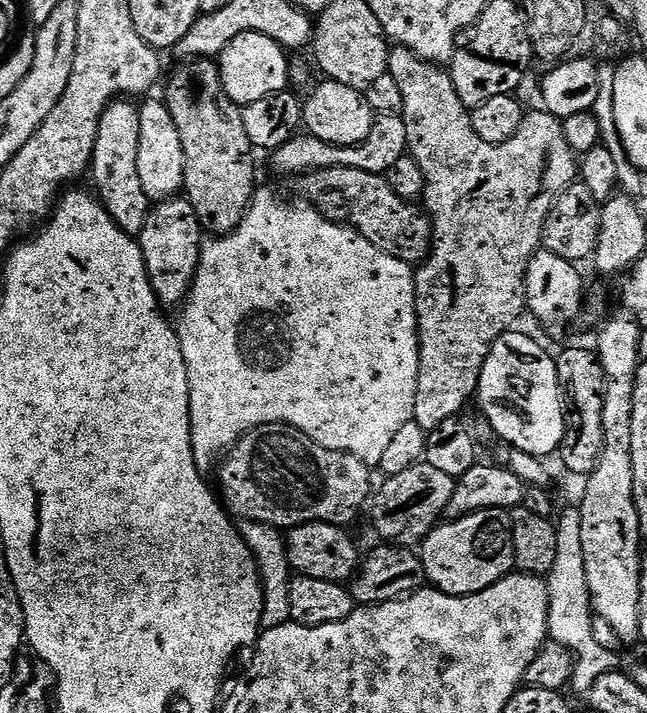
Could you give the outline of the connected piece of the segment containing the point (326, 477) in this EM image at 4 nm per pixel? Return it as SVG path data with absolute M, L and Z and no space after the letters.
M263 424L247 432L219 461L220 488L218 496L223 507L237 521L268 524L271 528L291 530L300 524L326 522L349 526L360 511L365 511L374 492L369 465L363 464L348 452L323 448L318 442L288 424Z

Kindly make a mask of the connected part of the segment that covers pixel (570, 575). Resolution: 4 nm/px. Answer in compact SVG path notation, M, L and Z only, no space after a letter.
M579 507L568 508L559 517L556 524L558 534L558 558L554 558L554 566L548 571L548 597L550 610L548 611L548 635L551 639L562 642L576 657L576 669L572 675L571 691L587 694L602 678L602 674L613 671L617 667L617 653L602 650L594 638L592 621L592 599L590 586L586 586L586 562L582 562L582 518Z

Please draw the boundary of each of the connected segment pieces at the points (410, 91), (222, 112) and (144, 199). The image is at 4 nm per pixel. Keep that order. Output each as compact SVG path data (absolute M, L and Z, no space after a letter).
M399 46L393 47L388 53L387 75L394 78L395 85L402 92L402 115L406 122L406 142L408 143L407 155L418 162L418 170L422 170L424 179L424 194L422 197L422 207L428 214L428 219L432 222L432 251L423 263L415 269L416 277L416 337L418 338L418 386L414 394L414 410L412 419L422 426L424 433L434 430L434 426L442 426L442 422L455 420L461 415L460 411L468 404L468 399L477 395L480 387L480 371L486 362L486 358L499 336L504 335L513 327L512 324L520 315L525 315L526 301L524 299L524 279L526 278L526 266L530 258L539 252L542 245L542 230L546 222L546 214L552 208L552 203L556 201L561 192L574 183L578 176L578 157L570 150L566 142L566 136L562 134L562 123L557 117L549 112L537 110L529 111L524 117L524 121L518 126L514 138L510 138L501 144L491 144L482 142L478 134L474 134L472 125L472 113L470 109L458 98L454 90L454 82L451 75L441 65L432 64L429 60L423 60L418 54L414 54L409 48Z
M188 58L180 62L180 65L173 70L172 77L168 80L166 103L170 110L170 118L174 118L174 126L178 126L178 138L182 138L182 154L186 162L183 195L194 206L194 214L198 214L198 222L205 233L211 234L213 237L229 236L240 225L244 215L248 213L248 208L252 205L252 198L258 191L258 183L256 184L256 160L252 157L254 149L250 138L246 138L246 126L242 126L241 105L235 104L226 94L226 90L222 86L222 74L220 73L219 63L212 58Z
M121 98L112 101L112 105L102 114L102 122L98 122L98 138L94 142L90 177L96 183L95 195L110 214L110 218L126 235L139 237L142 226L146 226L146 218L150 201L146 190L142 190L142 181L138 179L138 126L140 125L139 107L131 99Z

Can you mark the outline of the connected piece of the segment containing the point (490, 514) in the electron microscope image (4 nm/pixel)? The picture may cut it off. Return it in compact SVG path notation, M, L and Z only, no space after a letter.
M482 510L441 523L424 539L422 559L431 587L448 596L478 594L516 568L511 515L502 510Z

